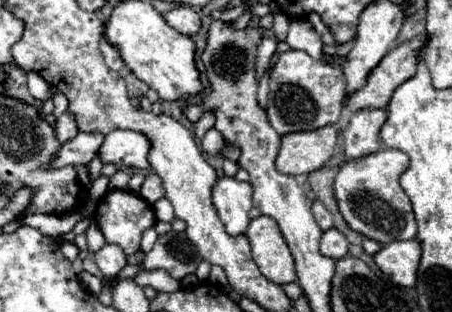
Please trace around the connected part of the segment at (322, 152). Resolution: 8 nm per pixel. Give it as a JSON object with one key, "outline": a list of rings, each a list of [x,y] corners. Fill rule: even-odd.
{"outline":[[[333,125],[305,133],[289,133],[281,137],[281,149],[275,165],[281,173],[293,177],[319,171],[335,155],[337,137],[339,133]]]}

